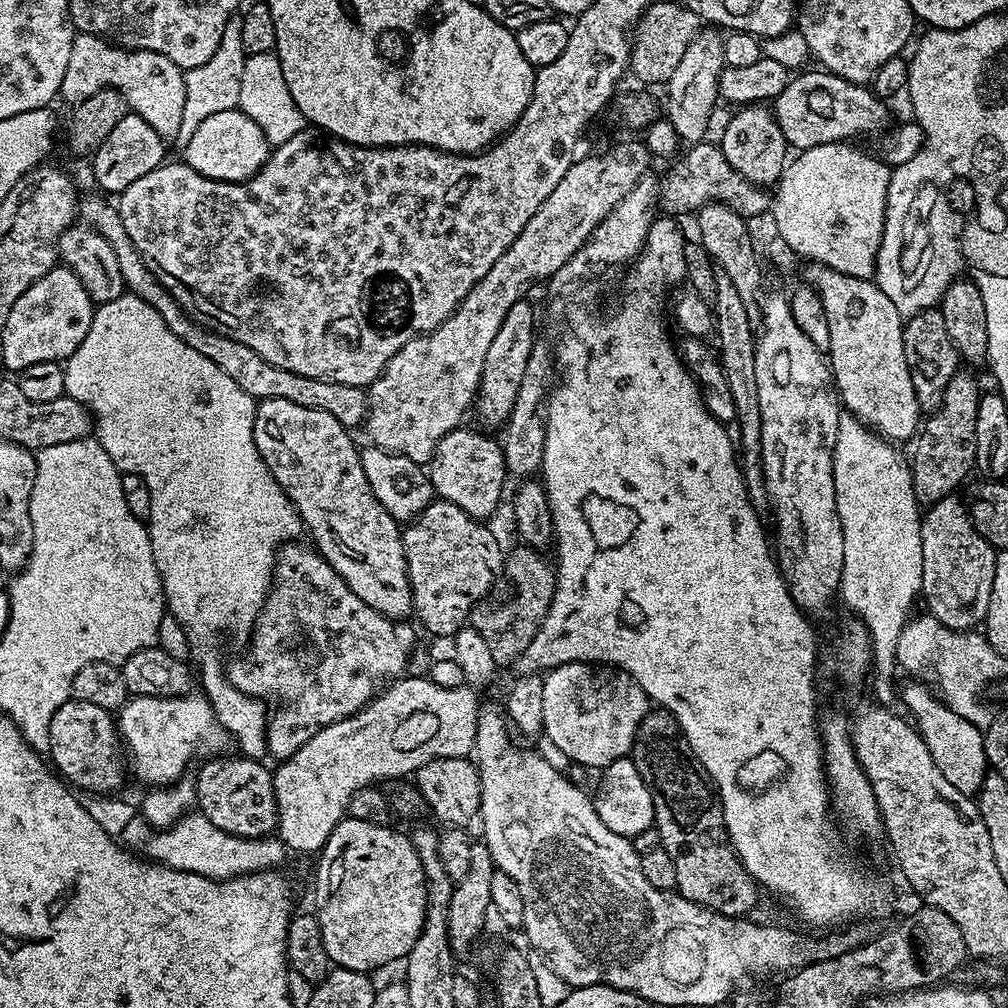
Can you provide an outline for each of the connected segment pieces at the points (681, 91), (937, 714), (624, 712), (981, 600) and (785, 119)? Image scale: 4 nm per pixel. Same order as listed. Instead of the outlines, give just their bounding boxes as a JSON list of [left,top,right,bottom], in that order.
[[666,27,725,145],[902,684,989,793],[542,661,650,770],[920,494,997,630],[774,70,890,150]]

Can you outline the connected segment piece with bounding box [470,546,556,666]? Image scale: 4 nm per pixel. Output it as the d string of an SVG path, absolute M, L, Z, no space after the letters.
M517 546L506 556L503 575L508 576L508 584L512 589L501 604L481 602L472 610L471 627L482 634L490 654L494 654L494 662L498 666L515 665L518 657L524 653L526 646L534 642L534 634L542 626L546 614L550 610L550 602L556 593L556 569L553 561L534 548Z

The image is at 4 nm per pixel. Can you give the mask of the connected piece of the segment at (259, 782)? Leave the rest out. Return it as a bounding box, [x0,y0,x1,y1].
[194,755,276,840]

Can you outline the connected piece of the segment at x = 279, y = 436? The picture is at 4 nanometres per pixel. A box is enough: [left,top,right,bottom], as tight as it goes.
[254,398,412,620]

